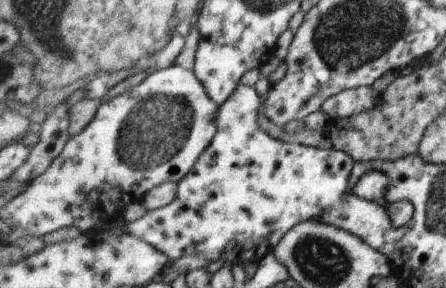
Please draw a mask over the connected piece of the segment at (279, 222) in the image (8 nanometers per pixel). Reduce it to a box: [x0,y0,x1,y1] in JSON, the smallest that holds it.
[126,82,391,264]

